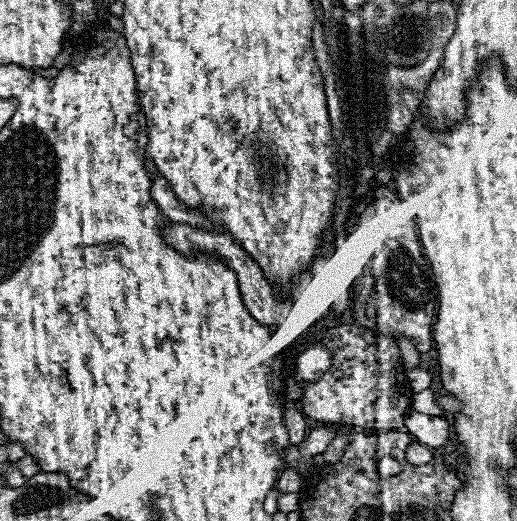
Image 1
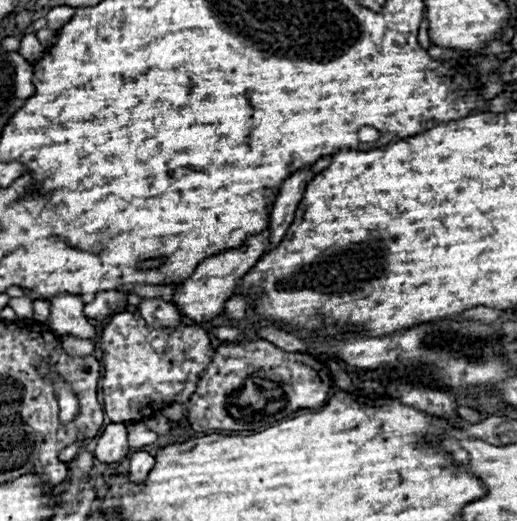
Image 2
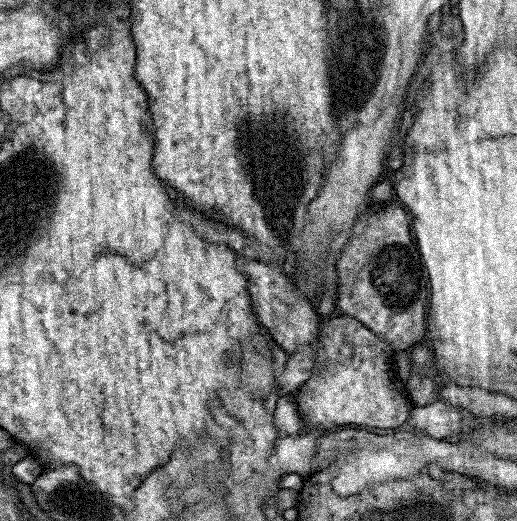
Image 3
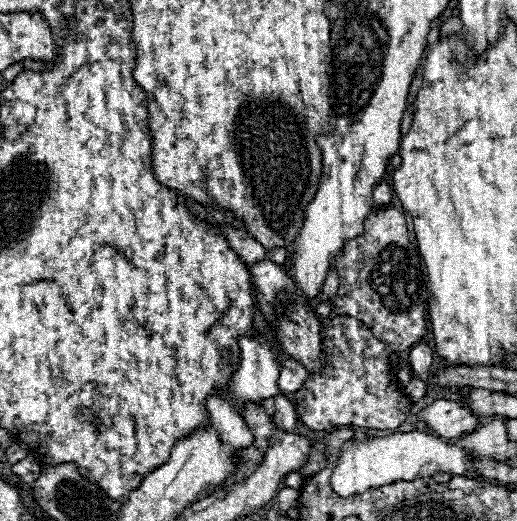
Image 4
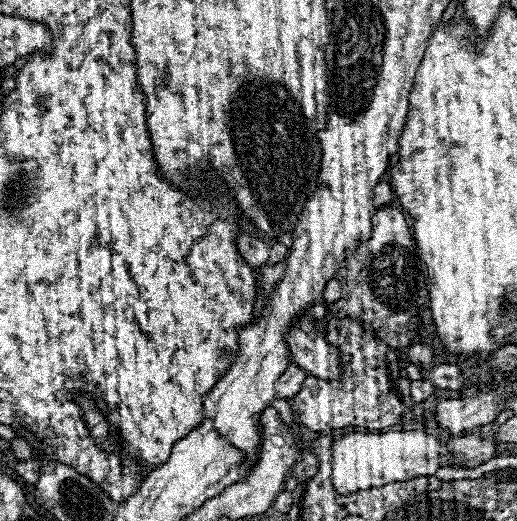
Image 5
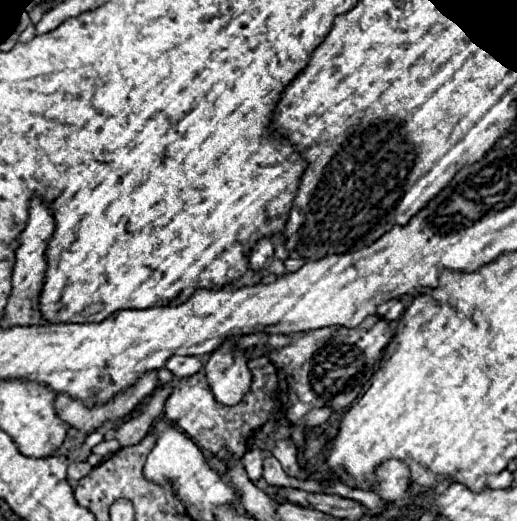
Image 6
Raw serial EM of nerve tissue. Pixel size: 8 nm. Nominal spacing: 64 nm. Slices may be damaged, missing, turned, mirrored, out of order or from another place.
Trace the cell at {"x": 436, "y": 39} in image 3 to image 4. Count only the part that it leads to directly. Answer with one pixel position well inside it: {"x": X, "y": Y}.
{"x": 455, "y": 25}

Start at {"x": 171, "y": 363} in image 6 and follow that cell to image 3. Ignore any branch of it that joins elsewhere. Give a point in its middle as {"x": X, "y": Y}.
{"x": 298, "y": 370}

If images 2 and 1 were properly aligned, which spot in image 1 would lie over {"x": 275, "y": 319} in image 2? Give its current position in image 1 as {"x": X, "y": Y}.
{"x": 309, "y": 238}

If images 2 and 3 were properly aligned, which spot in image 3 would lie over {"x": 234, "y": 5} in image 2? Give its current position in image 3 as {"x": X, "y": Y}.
{"x": 2, "y": 263}

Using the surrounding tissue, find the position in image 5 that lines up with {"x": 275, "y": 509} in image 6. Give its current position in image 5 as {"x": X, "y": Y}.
{"x": 454, "y": 414}

